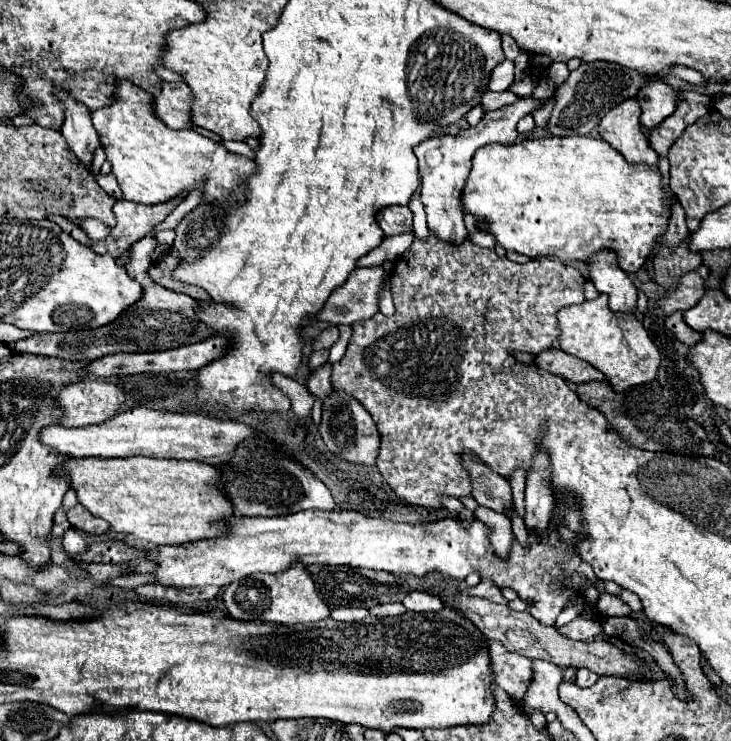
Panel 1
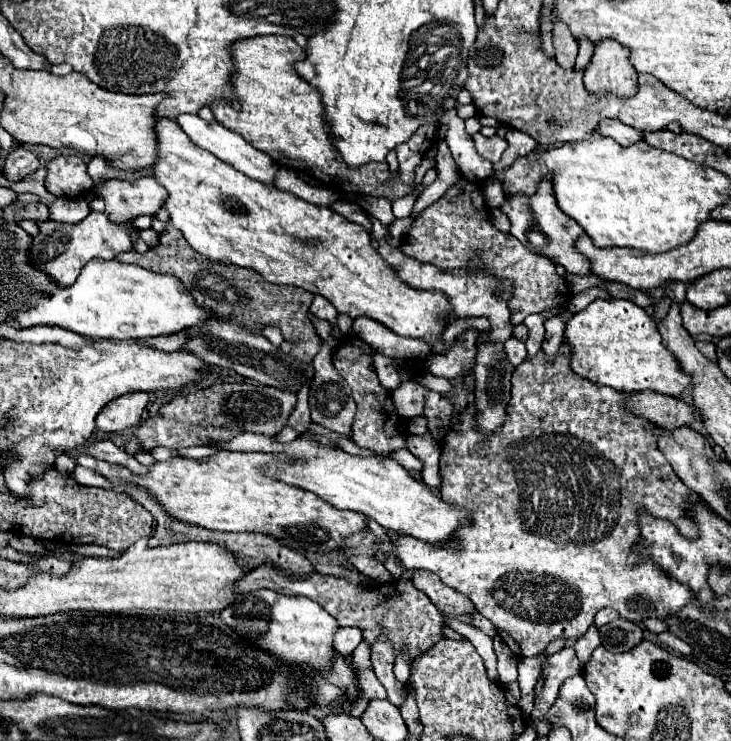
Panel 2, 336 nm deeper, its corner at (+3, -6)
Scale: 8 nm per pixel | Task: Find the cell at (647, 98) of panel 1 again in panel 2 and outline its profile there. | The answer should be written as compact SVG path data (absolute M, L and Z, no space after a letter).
M606 118L598 124L598 130L596 130L600 136L608 136L612 140L616 140L618 144L622 146L632 146L634 142L640 142L642 140L642 134L640 130L634 130L614 118Z

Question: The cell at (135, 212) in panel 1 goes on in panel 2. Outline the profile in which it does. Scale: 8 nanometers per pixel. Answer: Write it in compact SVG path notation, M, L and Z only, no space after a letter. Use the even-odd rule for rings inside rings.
M90 212L82 222L78 224L64 224L56 220L36 222L40 232L38 236L32 236L30 246L30 262L32 266L38 264L38 268L52 278L58 286L70 286L76 282L80 270L90 262L92 258L102 260L114 260L120 252L132 250L134 244L130 240L130 232L134 232L132 224L114 224L106 218L104 212ZM38 258L38 262L36 262Z

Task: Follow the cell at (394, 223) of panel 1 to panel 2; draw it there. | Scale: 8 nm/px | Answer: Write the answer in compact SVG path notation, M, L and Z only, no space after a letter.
M336 200L336 202L330 206L330 210L334 210L334 212L336 212L336 214L340 214L340 216L344 216L346 220L356 222L356 224L364 226L366 230L370 230L370 220L366 218L366 214L362 212L362 208L360 208L358 204L354 204L354 202L342 202L342 200Z

